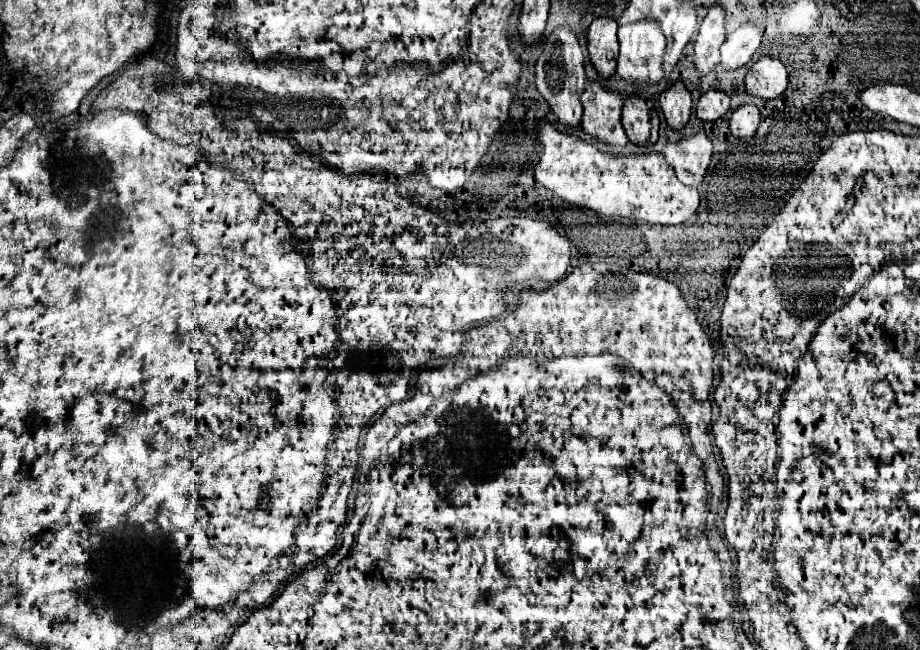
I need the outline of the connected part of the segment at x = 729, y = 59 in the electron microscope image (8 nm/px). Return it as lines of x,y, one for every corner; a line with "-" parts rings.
743,23
737,31
729,33
721,45
721,69
735,71
751,63
755,51
761,45
761,37
763,25
759,23

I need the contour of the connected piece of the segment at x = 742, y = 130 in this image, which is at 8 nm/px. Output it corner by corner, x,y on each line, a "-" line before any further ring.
753,103
741,105
729,117
731,133
743,143
751,143
753,141
757,129
759,129
759,123
761,123
761,113
759,113
759,109

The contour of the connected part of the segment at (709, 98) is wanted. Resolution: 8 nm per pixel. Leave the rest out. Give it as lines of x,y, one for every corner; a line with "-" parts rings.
707,91
705,95
699,97
697,103
697,119
703,123
715,123
719,119
723,119
729,113
729,95
723,91

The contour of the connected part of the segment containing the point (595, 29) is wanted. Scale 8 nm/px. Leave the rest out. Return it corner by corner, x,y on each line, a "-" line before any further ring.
609,17
595,19
587,33
587,51
591,65
599,77
609,79
615,75
617,49
617,21

